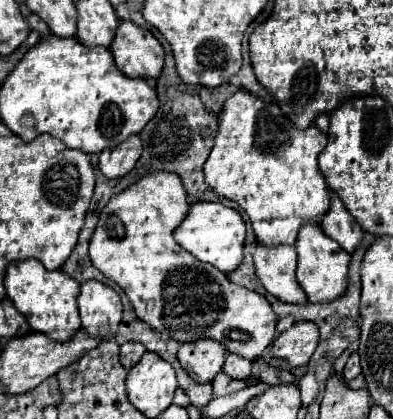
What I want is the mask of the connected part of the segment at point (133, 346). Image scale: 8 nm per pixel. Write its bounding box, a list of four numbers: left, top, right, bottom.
[120,342,146,370]

